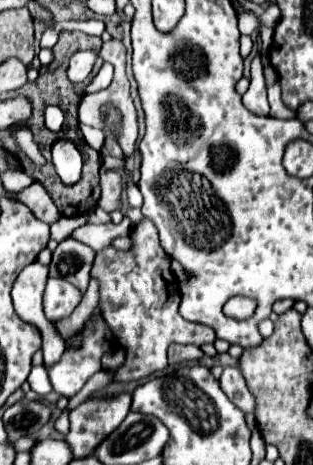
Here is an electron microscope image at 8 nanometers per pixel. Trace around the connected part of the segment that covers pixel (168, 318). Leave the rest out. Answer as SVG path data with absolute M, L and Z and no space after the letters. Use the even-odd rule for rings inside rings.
M143 217L131 231L131 249L115 251L105 247L95 253L91 277L99 281L99 309L105 317L115 347L125 351L125 363L113 371L119 383L139 381L151 373L163 371L167 363L167 347L171 343L205 345L215 341L213 329L185 321L179 315L177 279L171 275L171 255L161 249L157 227Z

